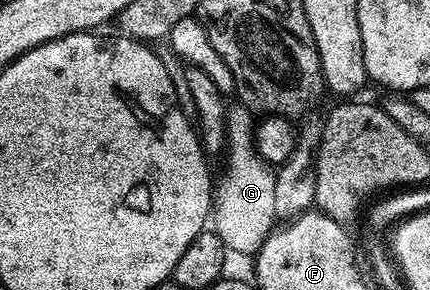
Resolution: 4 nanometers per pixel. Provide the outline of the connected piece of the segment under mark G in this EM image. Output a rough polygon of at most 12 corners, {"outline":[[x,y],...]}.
{"outline":[[228,110],[211,227],[251,257],[277,221],[274,170],[254,116]]}

